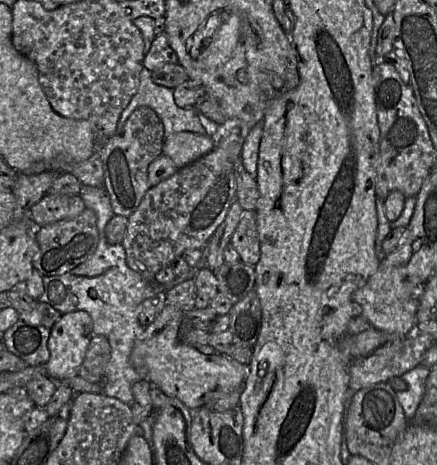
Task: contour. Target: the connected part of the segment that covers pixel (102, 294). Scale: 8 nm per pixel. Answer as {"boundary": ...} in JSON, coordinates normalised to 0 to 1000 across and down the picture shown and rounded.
{"boundary":[[[188,398],[183,424],[197,447],[213,452],[222,465],[227,508],[222,533],[201,559],[158,585],[142,591],[98,594],[101,628],[85,647],[114,654],[142,675],[188,667],[208,680],[213,716],[240,723],[254,746],[254,763],[238,809],[224,822],[233,826],[233,845],[277,860],[300,877],[304,871],[302,826],[323,817],[323,809],[297,778],[297,761],[314,725],[334,708],[316,688],[327,660],[325,652],[364,626],[382,626],[416,604],[446,596],[458,576],[439,574],[430,589],[405,594],[389,611],[366,611],[355,600],[330,600],[291,570],[281,527],[254,527],[243,516],[243,484],[263,460],[240,402]]]}

